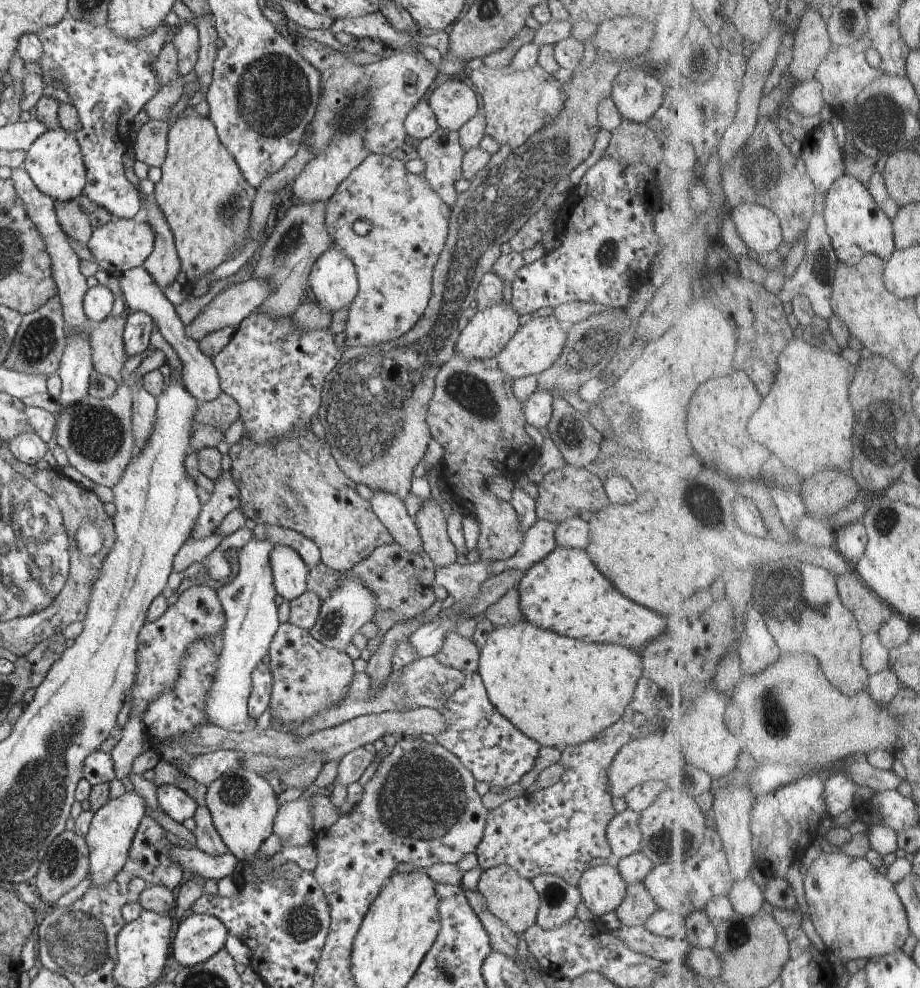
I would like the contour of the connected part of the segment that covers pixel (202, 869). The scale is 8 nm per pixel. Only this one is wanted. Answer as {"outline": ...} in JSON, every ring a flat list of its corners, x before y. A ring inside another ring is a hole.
{"outline":[[170,845,171,858,182,867,183,872,200,875,204,879,236,875,239,869,239,860,232,853,210,856,198,847,184,848]]}

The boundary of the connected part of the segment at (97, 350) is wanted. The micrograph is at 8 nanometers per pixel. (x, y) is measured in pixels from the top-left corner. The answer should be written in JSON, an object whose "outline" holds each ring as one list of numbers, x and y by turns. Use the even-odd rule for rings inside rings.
{"outline":[[126,314,108,315,100,324,94,325,89,336,91,359,96,372,110,376,119,385,124,382,120,375,128,356,123,343]]}

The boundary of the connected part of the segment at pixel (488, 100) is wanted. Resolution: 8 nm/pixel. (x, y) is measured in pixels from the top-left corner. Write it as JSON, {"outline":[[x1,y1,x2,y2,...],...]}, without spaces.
{"outline":[[486,63,468,74,476,85,476,92,481,94,483,108,487,112,485,134,501,145,510,145,515,149,522,147,530,136,544,129,546,124,553,123,565,106,563,84,538,64,521,71,512,65,495,68]]}

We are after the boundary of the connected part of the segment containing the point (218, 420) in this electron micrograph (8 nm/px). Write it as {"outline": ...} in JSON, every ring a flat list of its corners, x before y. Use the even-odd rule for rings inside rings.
{"outline":[[221,392,214,400,198,404,194,420,202,425,214,425,226,432,240,416,239,410,239,404,233,396]]}

